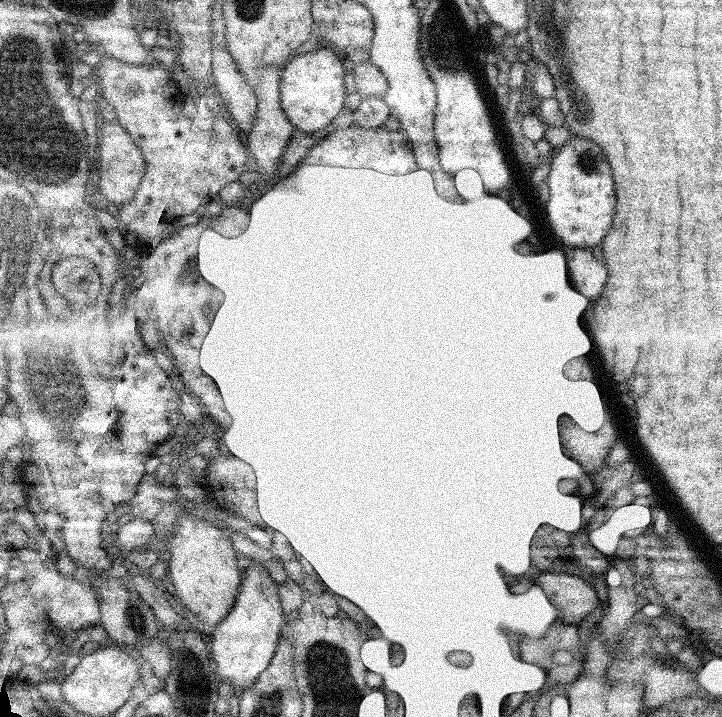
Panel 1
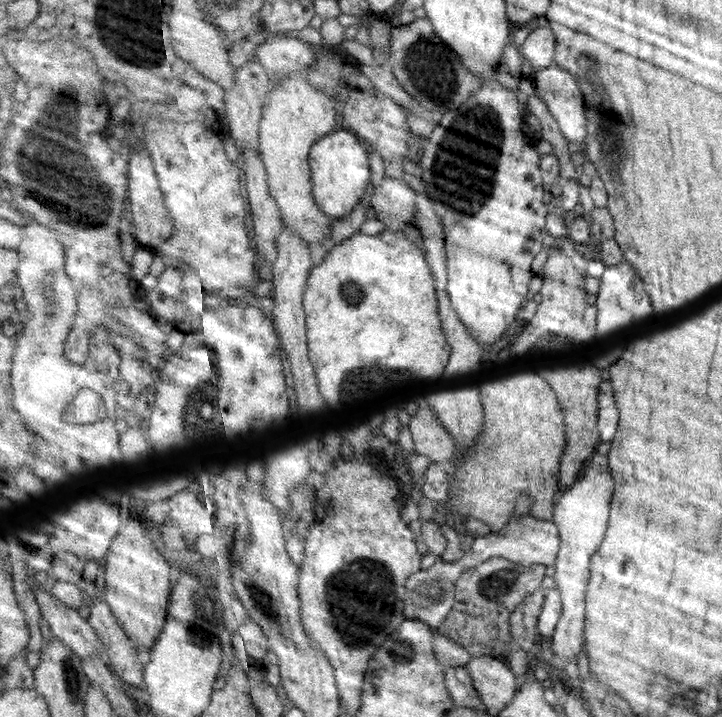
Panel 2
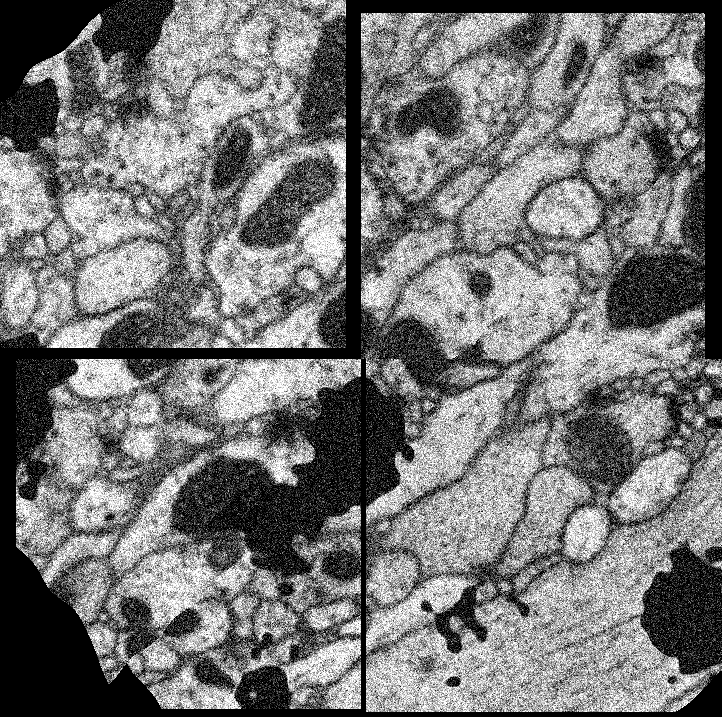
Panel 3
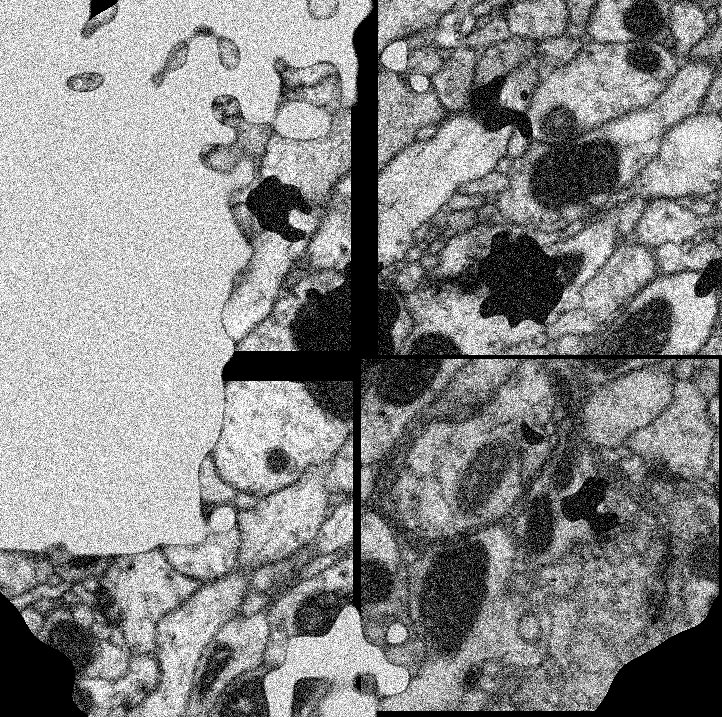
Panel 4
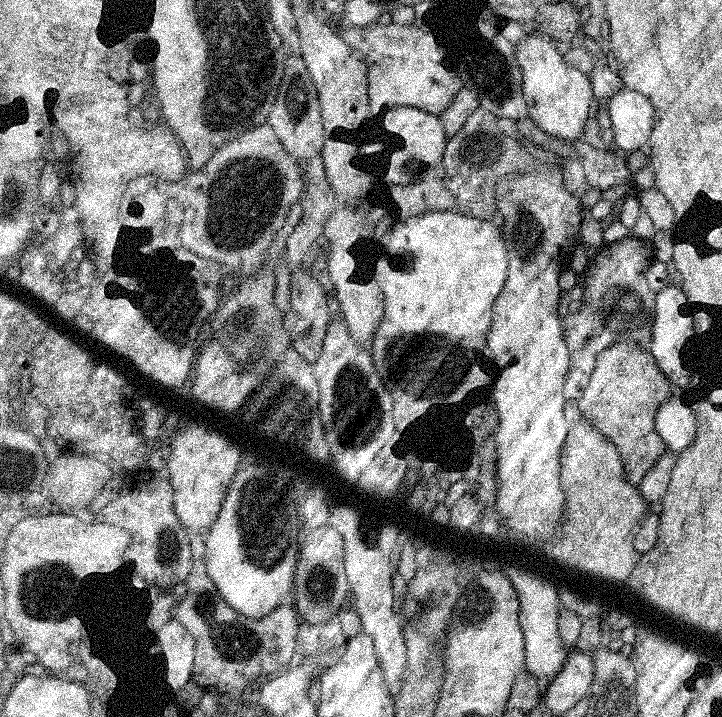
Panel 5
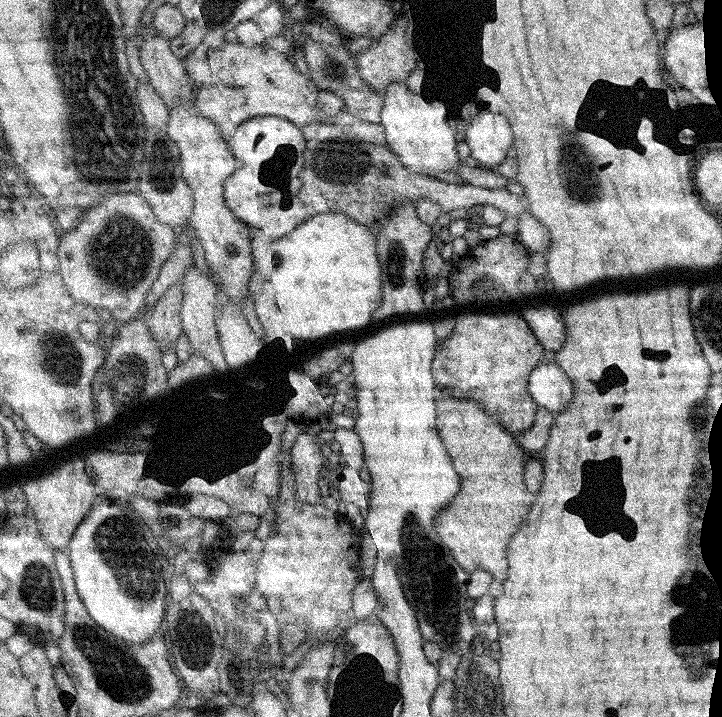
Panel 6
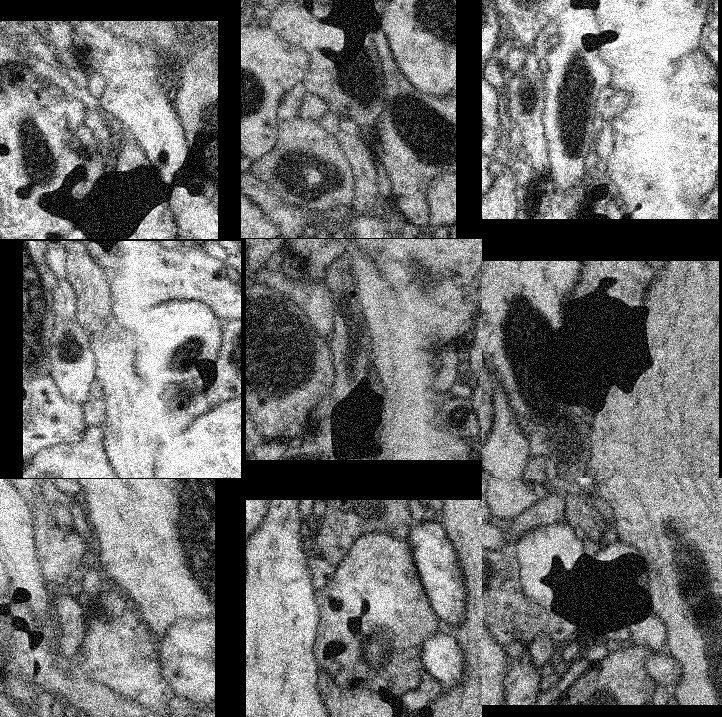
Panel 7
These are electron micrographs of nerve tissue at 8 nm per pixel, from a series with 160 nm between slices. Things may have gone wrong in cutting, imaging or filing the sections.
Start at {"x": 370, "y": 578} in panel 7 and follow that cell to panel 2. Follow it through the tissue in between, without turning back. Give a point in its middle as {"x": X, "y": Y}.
{"x": 578, "y": 385}

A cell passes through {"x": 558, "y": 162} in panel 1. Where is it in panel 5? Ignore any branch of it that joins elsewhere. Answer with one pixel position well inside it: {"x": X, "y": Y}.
{"x": 674, "y": 343}

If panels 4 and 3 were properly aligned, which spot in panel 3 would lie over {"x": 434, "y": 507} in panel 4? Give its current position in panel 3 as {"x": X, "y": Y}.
{"x": 341, "y": 174}

